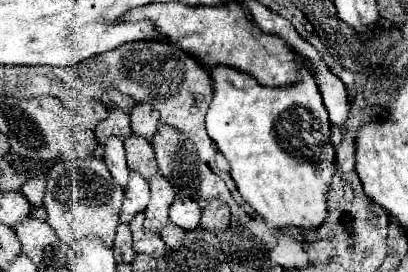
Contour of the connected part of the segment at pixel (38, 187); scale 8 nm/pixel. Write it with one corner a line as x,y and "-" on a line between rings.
42,176
32,178
32,180
28,180
28,182
22,186
20,192
26,196
26,200
32,204
32,208
38,208
38,206
42,206
42,200
44,200
46,180
44,180

